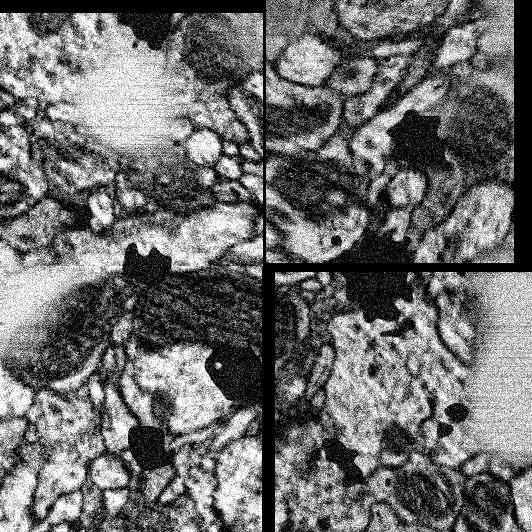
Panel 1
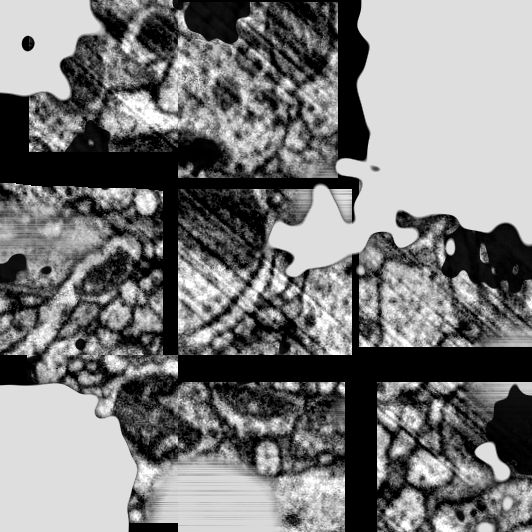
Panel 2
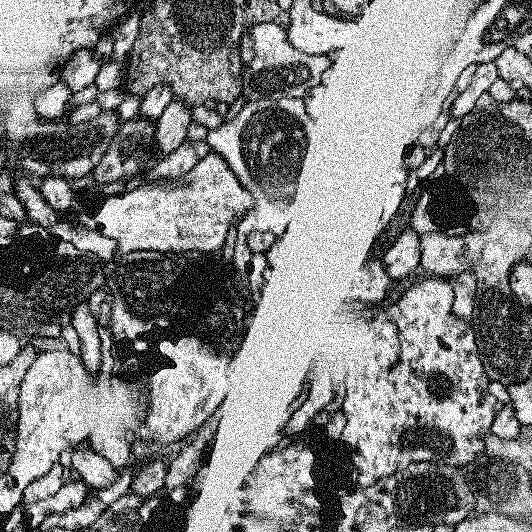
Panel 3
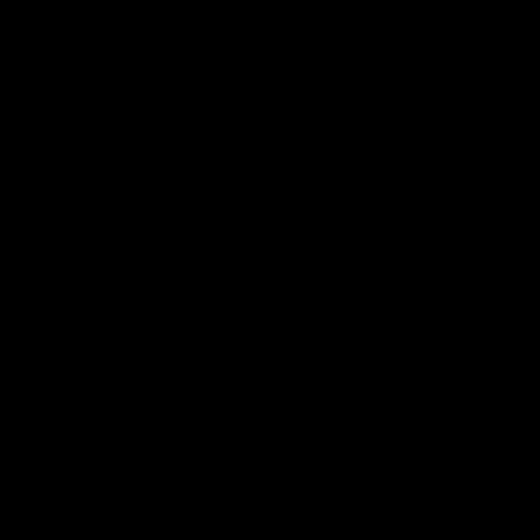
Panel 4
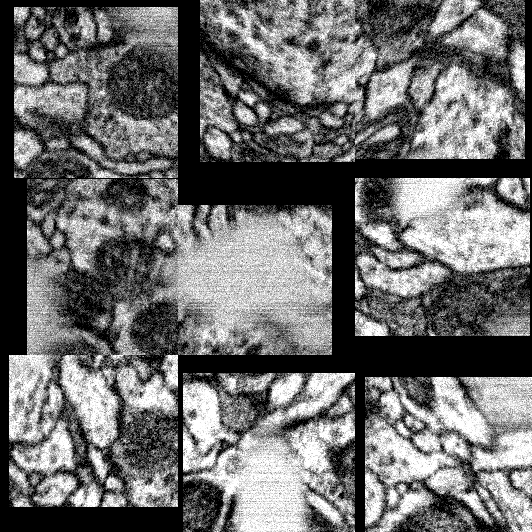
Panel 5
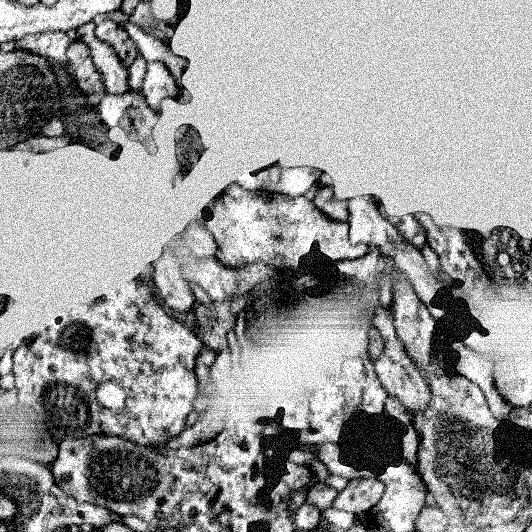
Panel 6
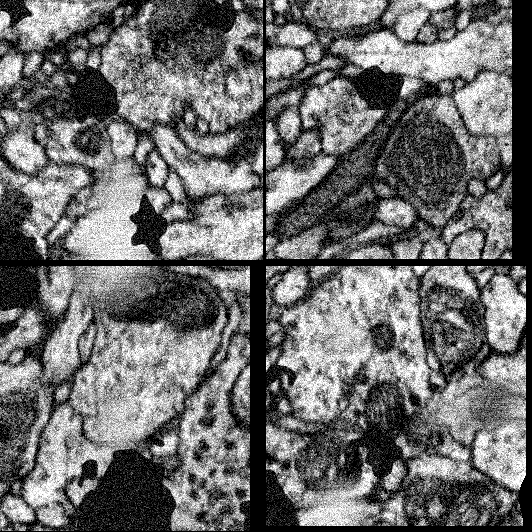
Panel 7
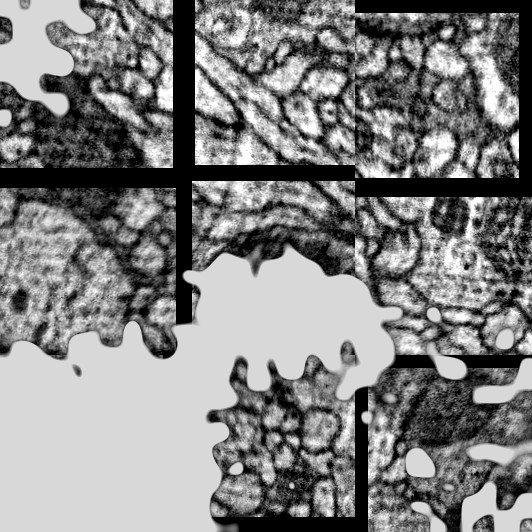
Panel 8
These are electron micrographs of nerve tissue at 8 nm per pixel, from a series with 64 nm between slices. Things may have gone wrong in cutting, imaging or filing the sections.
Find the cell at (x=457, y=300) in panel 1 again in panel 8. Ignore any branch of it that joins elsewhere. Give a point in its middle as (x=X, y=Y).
(x=4, y=202)

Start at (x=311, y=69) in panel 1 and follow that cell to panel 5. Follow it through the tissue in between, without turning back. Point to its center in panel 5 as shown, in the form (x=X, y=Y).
(x=517, y=448)

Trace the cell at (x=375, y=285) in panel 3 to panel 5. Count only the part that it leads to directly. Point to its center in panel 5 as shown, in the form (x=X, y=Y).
(x=409, y=283)

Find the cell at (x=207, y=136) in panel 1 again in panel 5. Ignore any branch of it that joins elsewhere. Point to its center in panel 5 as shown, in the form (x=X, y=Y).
(x=201, y=408)

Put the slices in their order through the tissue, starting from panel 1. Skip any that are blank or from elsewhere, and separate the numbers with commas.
1, 2, 3, 5, 6, 7, 8

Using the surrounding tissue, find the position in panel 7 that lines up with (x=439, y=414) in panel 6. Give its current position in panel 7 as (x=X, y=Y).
(x=19, y=405)

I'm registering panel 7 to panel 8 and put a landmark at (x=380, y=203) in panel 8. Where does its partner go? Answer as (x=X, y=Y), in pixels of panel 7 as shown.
(x=92, y=202)

